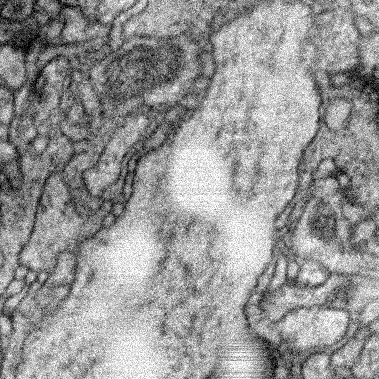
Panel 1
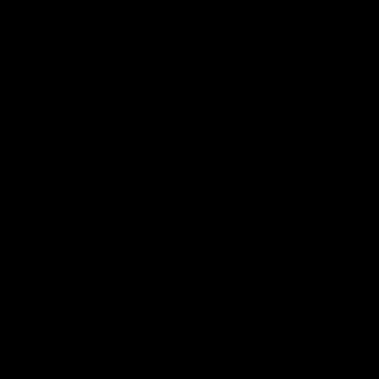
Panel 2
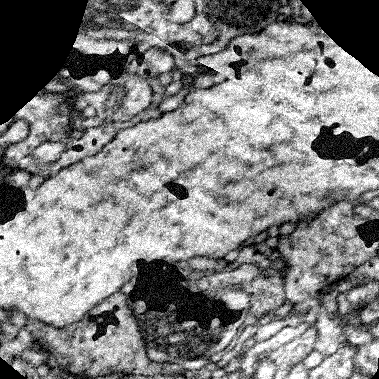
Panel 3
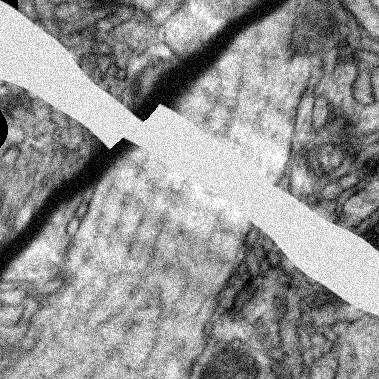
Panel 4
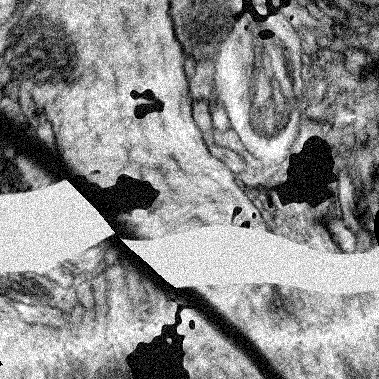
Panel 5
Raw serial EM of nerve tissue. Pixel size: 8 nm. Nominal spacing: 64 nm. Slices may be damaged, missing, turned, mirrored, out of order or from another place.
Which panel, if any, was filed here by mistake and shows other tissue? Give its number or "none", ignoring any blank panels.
none

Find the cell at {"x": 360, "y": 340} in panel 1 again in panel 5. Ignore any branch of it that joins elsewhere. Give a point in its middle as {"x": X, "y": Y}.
{"x": 36, "y": 378}

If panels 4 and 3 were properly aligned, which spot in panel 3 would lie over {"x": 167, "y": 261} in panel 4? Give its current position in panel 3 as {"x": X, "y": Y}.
{"x": 245, "y": 139}

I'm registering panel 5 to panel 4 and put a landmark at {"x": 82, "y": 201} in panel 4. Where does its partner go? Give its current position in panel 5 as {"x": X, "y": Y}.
{"x": 258, "y": 200}

